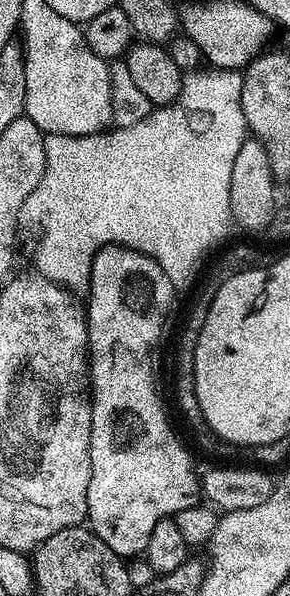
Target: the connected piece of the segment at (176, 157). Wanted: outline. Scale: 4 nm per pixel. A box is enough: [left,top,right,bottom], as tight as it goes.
[19,67,249,298]

